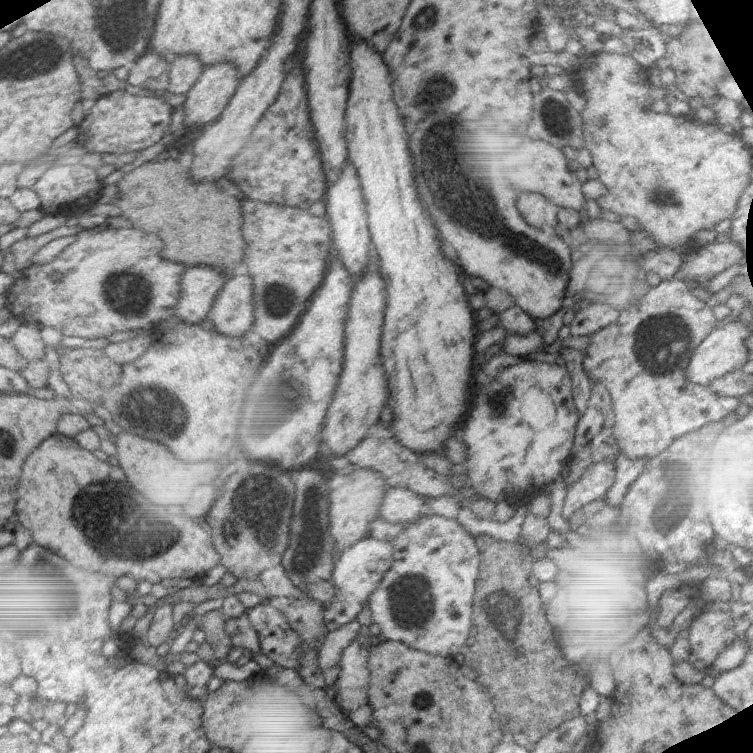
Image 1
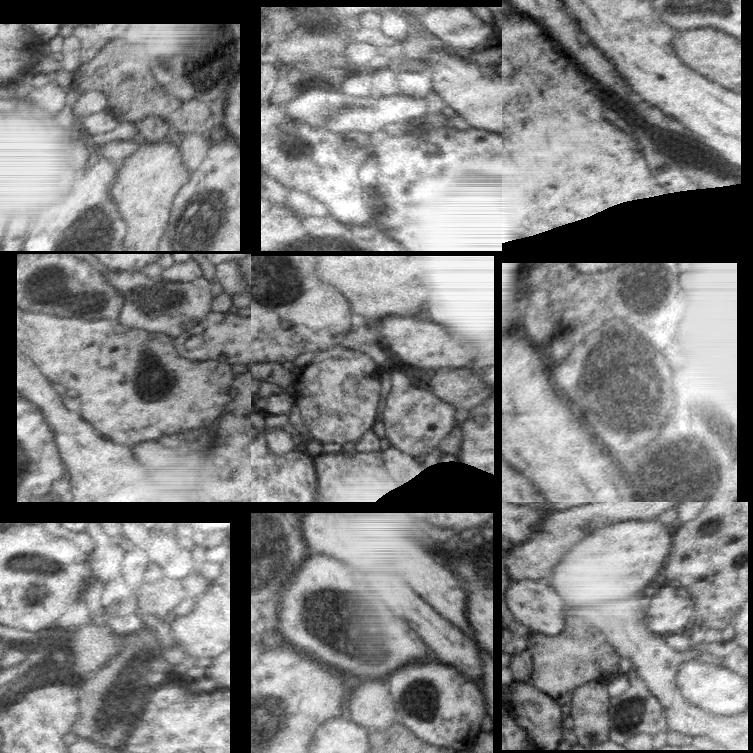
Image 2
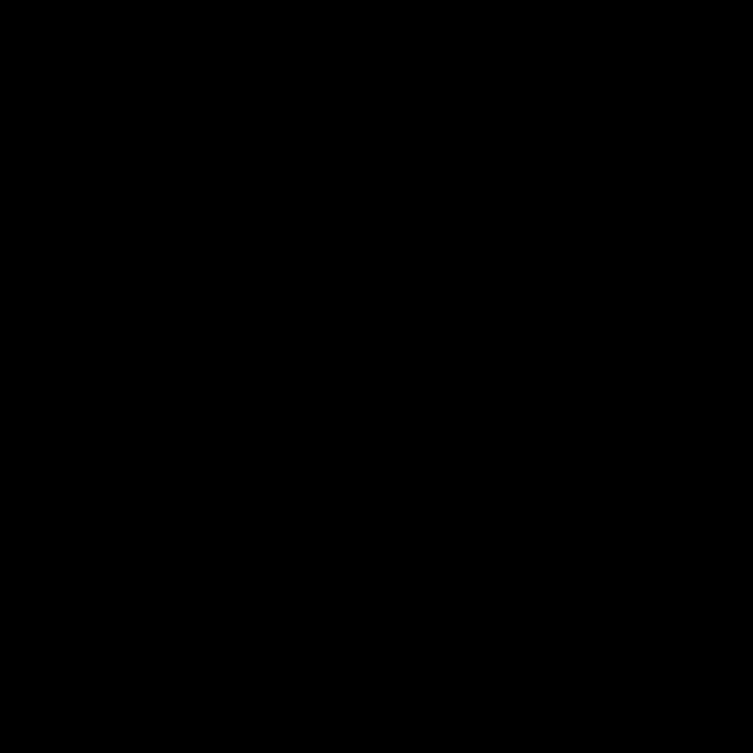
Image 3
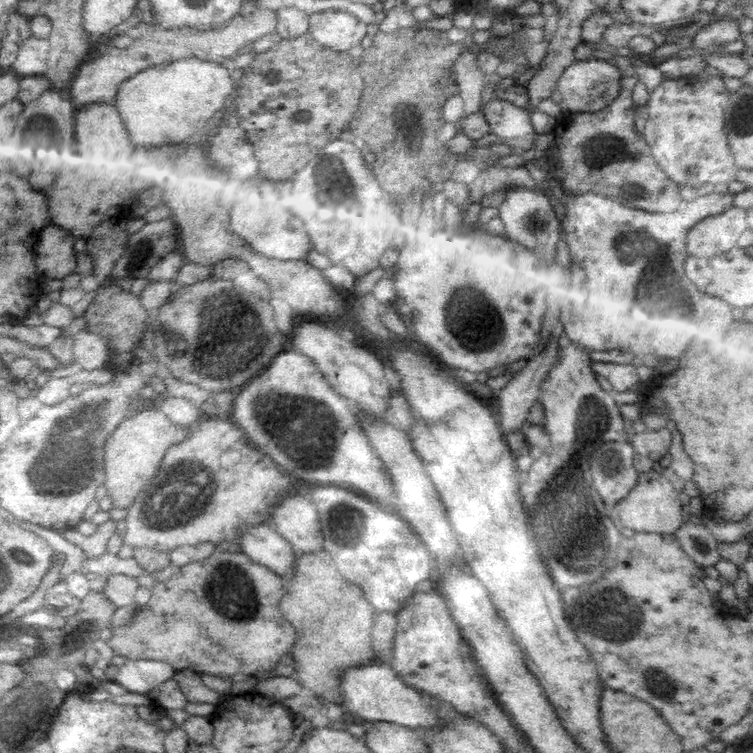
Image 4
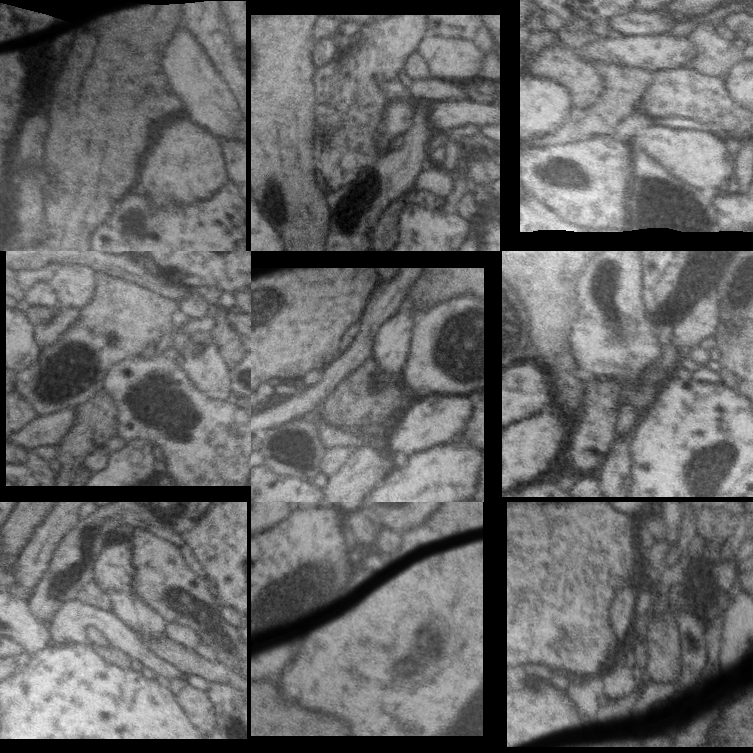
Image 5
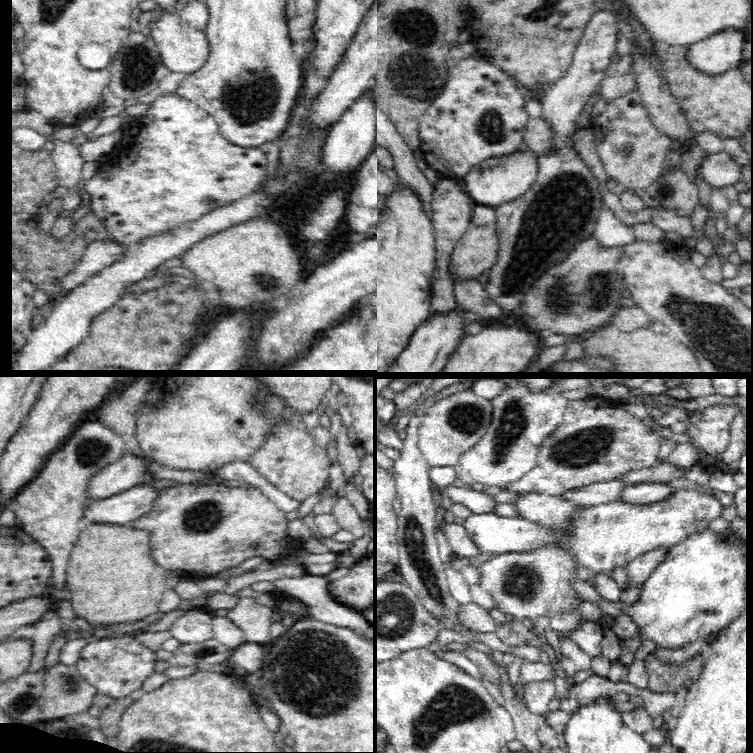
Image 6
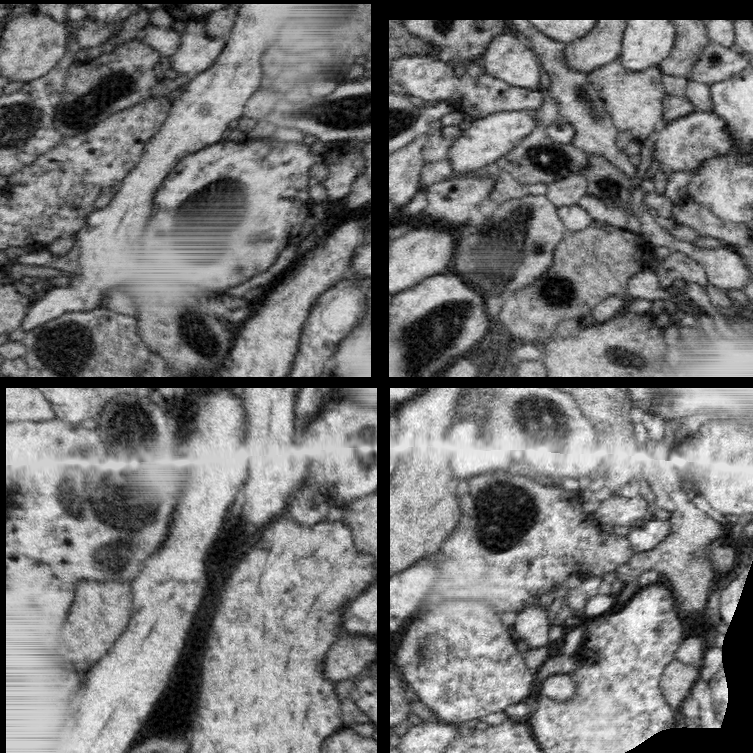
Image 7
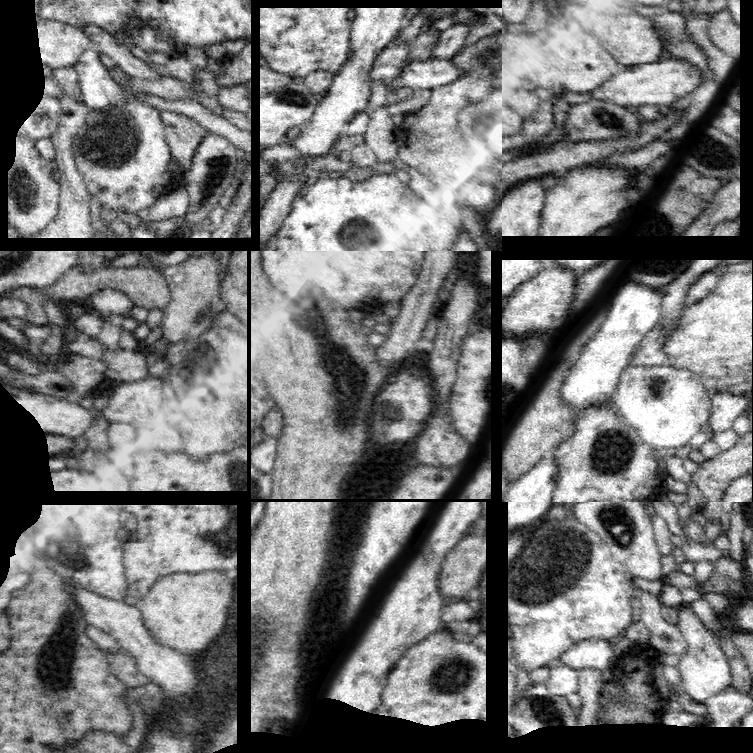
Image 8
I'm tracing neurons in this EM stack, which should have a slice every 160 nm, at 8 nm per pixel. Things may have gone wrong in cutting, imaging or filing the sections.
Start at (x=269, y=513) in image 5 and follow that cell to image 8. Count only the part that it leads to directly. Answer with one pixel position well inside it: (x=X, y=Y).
(x=595, y=655)

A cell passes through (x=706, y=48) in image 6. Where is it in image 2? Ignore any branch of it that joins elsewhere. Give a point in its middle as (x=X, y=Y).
(x=536, y=605)

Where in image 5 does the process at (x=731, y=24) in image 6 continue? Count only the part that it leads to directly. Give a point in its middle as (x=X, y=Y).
(x=698, y=157)

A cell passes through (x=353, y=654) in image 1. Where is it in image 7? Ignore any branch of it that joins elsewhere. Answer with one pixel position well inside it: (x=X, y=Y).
(x=509, y=60)

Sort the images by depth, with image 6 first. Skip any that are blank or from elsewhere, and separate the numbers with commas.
6, 1, 4, 2, 7, 8, 5

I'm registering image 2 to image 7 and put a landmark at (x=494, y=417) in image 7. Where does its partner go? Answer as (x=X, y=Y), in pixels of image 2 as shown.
(x=287, y=713)

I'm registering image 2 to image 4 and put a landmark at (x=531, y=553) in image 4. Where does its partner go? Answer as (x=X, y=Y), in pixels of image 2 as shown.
(x=580, y=435)

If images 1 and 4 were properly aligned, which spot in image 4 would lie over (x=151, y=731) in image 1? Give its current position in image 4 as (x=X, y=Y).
(x=3, y=254)

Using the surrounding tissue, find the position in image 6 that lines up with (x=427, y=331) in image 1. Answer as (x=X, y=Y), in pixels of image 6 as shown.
(x=717, y=737)

